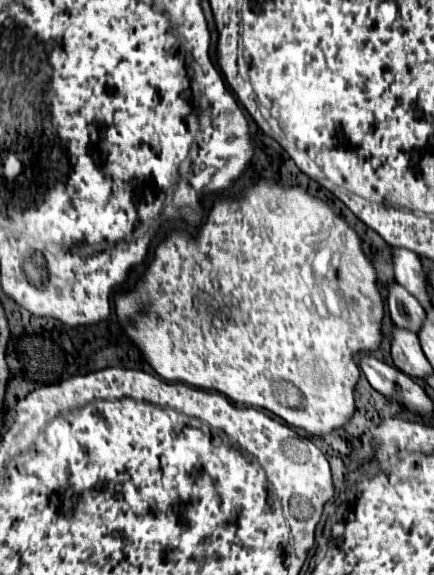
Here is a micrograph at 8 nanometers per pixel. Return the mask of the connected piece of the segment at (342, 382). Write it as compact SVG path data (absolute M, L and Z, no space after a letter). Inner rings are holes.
M257 181L255 187L245 191L243 195L237 195L231 199L217 199L205 225L199 229L199 233L193 239L189 239L189 235L185 233L171 233L167 241L155 249L155 259L149 265L145 277L137 283L137 287L127 293L119 291L115 295L115 307L117 307L119 321L125 327L125 333L133 339L133 343L141 349L145 359L163 379L183 381L187 385L193 385L205 391L223 393L235 405L261 407L285 419L293 427L301 427L313 435L325 435L337 427L343 427L353 415L353 409L355 409L353 387L357 385L359 373L361 373L353 361L353 355L361 351L375 351L383 337L381 335L383 303L375 287L375 279L377 279L377 273L373 263L365 257L365 253L361 257L361 241L357 233L341 217L337 217L329 205L325 205L317 197L311 197L307 191L299 187L281 187L277 183ZM199 261L209 261L209 287L205 289L201 289L193 279L193 269ZM215 277L217 281L223 281L223 279L229 283L233 281L233 287L237 287L237 291L233 291L233 287L229 291L221 291L221 287L215 287Z

